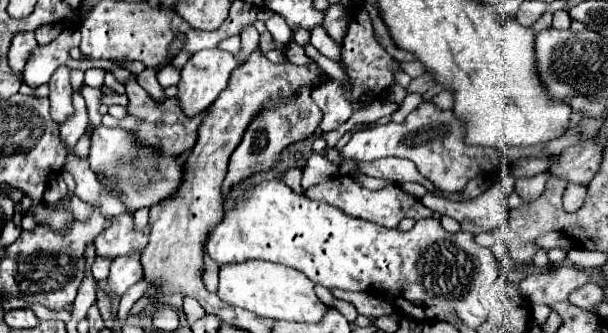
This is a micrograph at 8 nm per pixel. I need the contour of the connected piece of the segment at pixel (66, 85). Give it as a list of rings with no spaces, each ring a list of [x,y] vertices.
[[[60,66],[50,82],[50,116],[54,118],[56,124],[62,124],[70,116],[74,116],[74,106],[72,106],[72,86],[70,86],[70,68]]]

